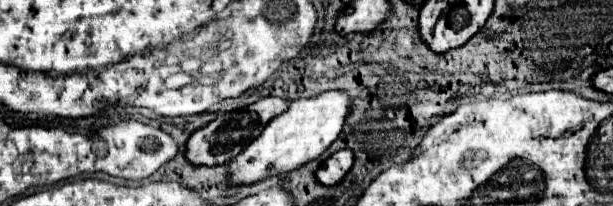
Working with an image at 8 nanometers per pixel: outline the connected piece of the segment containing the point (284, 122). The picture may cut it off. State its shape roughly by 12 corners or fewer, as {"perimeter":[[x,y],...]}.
{"perimeter":[[346,90],[294,100],[230,162],[232,182],[296,170],[340,136]]}

